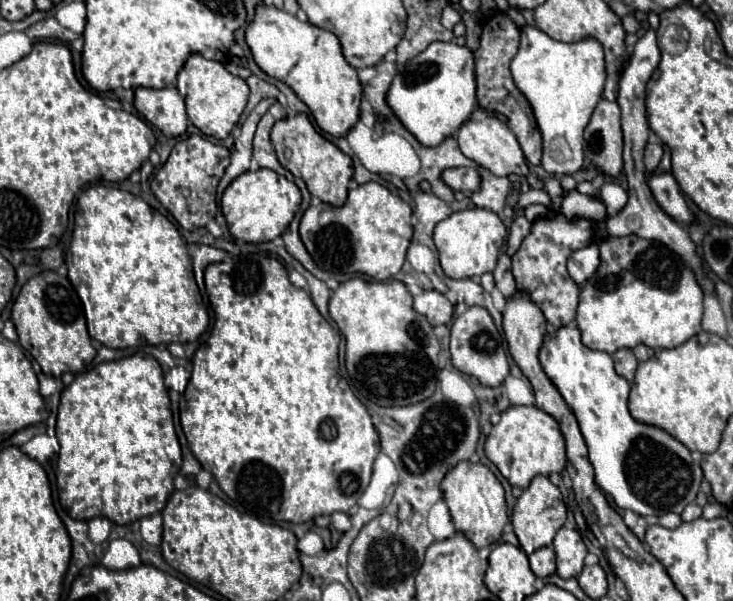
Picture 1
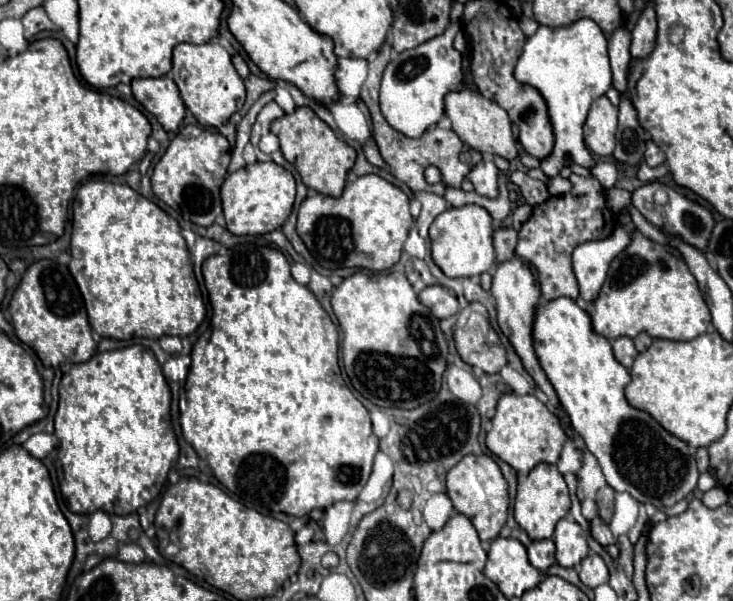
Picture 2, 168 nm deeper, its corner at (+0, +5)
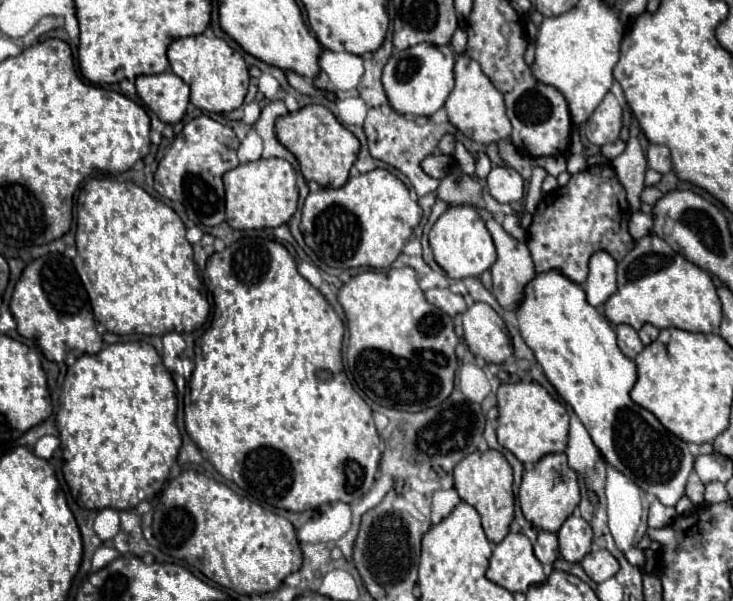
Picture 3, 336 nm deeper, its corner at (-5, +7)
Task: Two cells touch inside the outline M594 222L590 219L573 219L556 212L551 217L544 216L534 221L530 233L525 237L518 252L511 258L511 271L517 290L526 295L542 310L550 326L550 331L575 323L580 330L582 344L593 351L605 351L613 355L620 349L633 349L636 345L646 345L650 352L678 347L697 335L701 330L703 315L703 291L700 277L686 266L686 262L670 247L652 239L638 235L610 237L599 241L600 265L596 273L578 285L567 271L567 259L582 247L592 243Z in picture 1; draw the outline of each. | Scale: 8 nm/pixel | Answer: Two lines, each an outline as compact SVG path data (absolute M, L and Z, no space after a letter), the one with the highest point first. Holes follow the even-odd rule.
M556 212L551 217L544 216L534 221L530 233L525 237L518 252L511 258L511 271L517 290L526 295L542 310L550 326L550 331L575 322L580 289L567 271L567 259L582 247L592 243L594 222L590 219L573 219Z
M626 235L625 237L610 237L602 241L599 241L599 257L600 265L596 273L586 279L586 282L583 282L579 285L580 295L578 308L576 310L575 324L581 333L582 344L593 351L605 351L609 355L613 355L615 351L620 349L633 349L636 345L646 345L649 348L650 352L660 349L668 349L678 347L682 343L688 341L690 337L697 335L701 330L701 322L703 315L703 298L705 297L705 291L703 291L700 277L696 279L696 276L699 276L698 273L695 273L686 266L686 262L678 253L672 251L670 247L664 245L664 243L659 243L658 241L652 239L643 239L638 237L638 235Z

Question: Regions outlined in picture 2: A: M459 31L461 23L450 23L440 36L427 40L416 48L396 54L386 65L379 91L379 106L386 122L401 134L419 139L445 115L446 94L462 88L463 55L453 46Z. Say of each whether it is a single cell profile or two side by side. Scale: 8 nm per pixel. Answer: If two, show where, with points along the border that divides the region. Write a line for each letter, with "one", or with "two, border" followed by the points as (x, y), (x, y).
A: one

